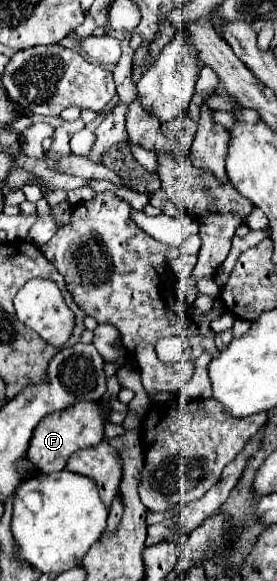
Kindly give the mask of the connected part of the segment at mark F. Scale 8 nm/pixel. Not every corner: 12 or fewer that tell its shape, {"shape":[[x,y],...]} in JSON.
{"shape":[[77,402],[33,430],[27,458],[45,474],[103,440],[109,404]]}

